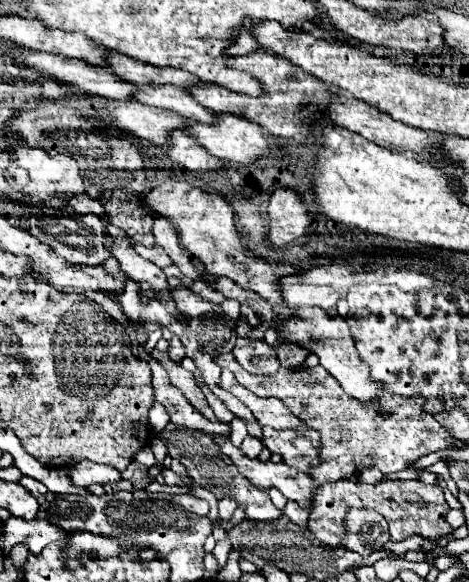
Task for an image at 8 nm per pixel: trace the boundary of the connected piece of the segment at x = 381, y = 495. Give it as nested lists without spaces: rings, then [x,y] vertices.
[[[341,479],[329,485],[321,485],[319,497],[315,501],[315,511],[307,529],[325,545],[337,549],[337,545],[341,545],[341,539],[345,535],[343,519],[345,519],[347,509],[351,507],[373,509],[381,513],[387,519],[391,541],[401,541],[409,535],[423,535],[427,539],[437,539],[441,535],[451,533],[449,525],[445,523],[449,505],[443,497],[443,489],[439,485],[425,485],[423,481],[403,481],[403,479],[383,481],[379,485],[367,485],[353,479]]]

